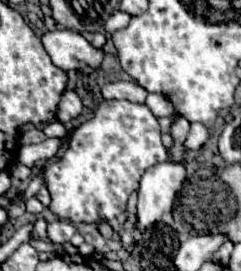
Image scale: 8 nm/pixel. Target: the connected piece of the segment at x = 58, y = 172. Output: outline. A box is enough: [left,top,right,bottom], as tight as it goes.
[43,100,167,224]

